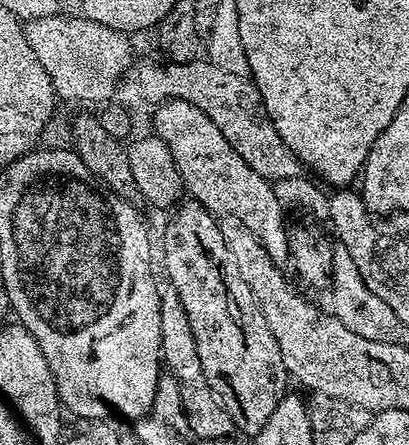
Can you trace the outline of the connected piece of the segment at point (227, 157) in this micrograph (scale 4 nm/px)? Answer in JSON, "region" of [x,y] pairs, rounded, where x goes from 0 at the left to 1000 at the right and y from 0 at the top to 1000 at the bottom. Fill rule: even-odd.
{"region":[[[438,220],[401,227],[391,238],[399,240],[379,256],[374,301],[403,321],[413,342],[423,342],[455,434],[518,481],[555,481],[545,485],[609,512],[609,521],[638,539],[638,557],[658,566],[665,584],[699,591],[711,566],[707,506],[692,492],[697,474],[677,449],[670,416],[628,396],[628,387],[619,387],[619,378],[609,378],[609,369],[570,342],[570,324],[540,306],[540,288],[531,288],[531,279],[521,279],[516,263],[491,252],[491,243]]]}

